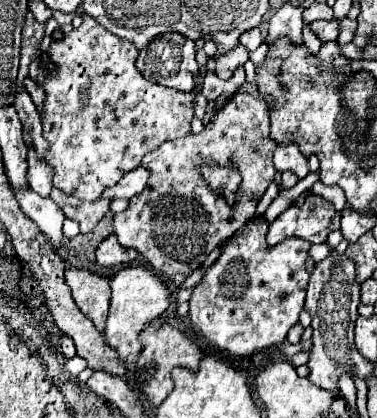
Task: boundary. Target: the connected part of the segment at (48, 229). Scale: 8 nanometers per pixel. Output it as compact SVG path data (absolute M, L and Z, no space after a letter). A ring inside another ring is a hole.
M23 191L21 195L17 195L19 207L21 211L39 227L39 231L45 235L47 243L51 245L53 251L57 251L61 247L63 241L63 221L65 221L65 213L61 211L61 207L57 207L57 203L53 199L45 199L39 197L35 191Z

